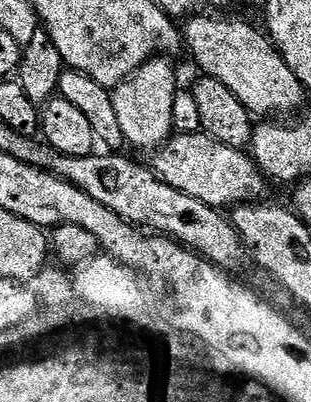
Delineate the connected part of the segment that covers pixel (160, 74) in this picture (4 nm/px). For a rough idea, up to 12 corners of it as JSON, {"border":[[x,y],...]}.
{"border":[[172,61],[142,64],[111,97],[128,145],[171,139]]}

